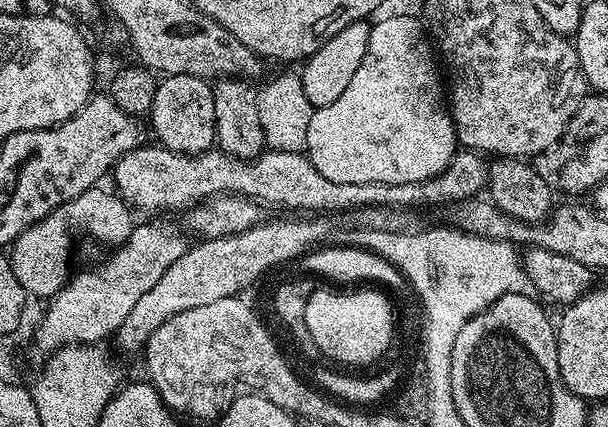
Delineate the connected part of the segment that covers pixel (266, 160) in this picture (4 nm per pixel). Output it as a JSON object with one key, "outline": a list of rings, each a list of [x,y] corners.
{"outline":[[[139,146],[133,148],[128,154],[124,154],[115,162],[112,169],[114,176],[113,187],[117,195],[121,196],[131,209],[142,212],[178,212],[195,208],[213,196],[246,196],[250,200],[256,200],[263,206],[275,204],[278,208],[303,208],[303,213],[318,214],[321,208],[340,208],[339,210],[361,209],[365,205],[379,205],[382,207],[413,209],[418,204],[438,204],[441,200],[454,200],[461,202],[477,197],[478,192],[487,187],[488,164],[479,153],[473,150],[455,151],[450,165],[439,176],[428,178],[424,182],[400,182],[389,184],[388,182],[332,182],[332,178],[324,178],[322,169],[317,168],[311,162],[309,156],[298,152],[276,152],[267,150],[255,160],[241,160],[235,156],[229,156],[227,152],[211,150],[201,152],[195,156],[185,156],[179,152],[173,152],[161,146],[146,148]]]}

